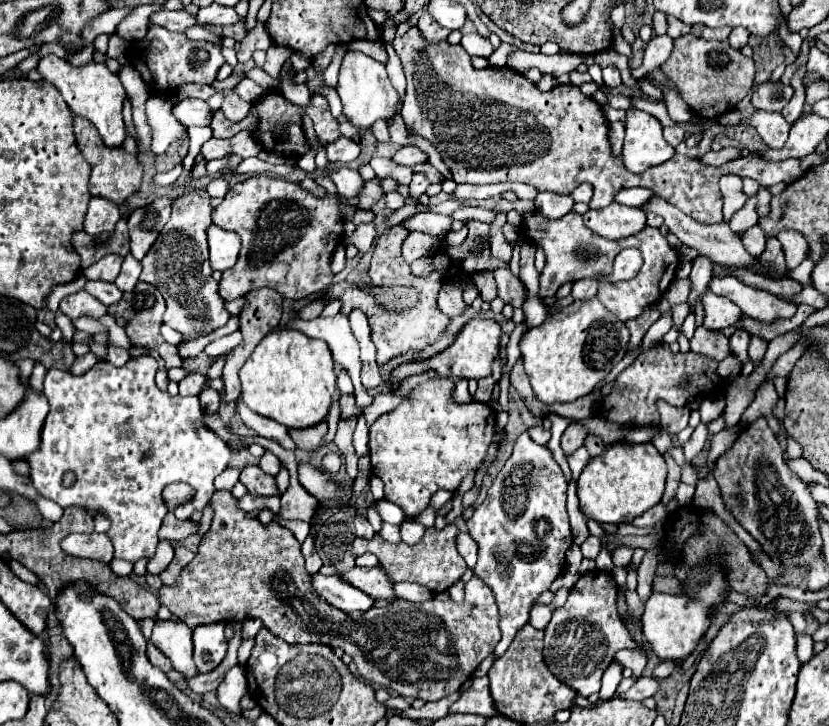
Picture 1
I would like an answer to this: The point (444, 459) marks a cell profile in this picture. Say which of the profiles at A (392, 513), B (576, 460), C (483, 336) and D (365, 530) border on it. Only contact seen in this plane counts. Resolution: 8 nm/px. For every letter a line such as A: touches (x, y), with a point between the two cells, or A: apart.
A: touches (397, 506)
B: apart
C: touches (447, 376)
D: apart

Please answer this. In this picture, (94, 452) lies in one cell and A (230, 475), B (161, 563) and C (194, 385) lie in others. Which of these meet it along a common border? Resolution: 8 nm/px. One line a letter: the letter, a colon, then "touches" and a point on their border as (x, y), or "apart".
A: touches (216, 477)
B: touches (155, 549)
C: touches (189, 394)

